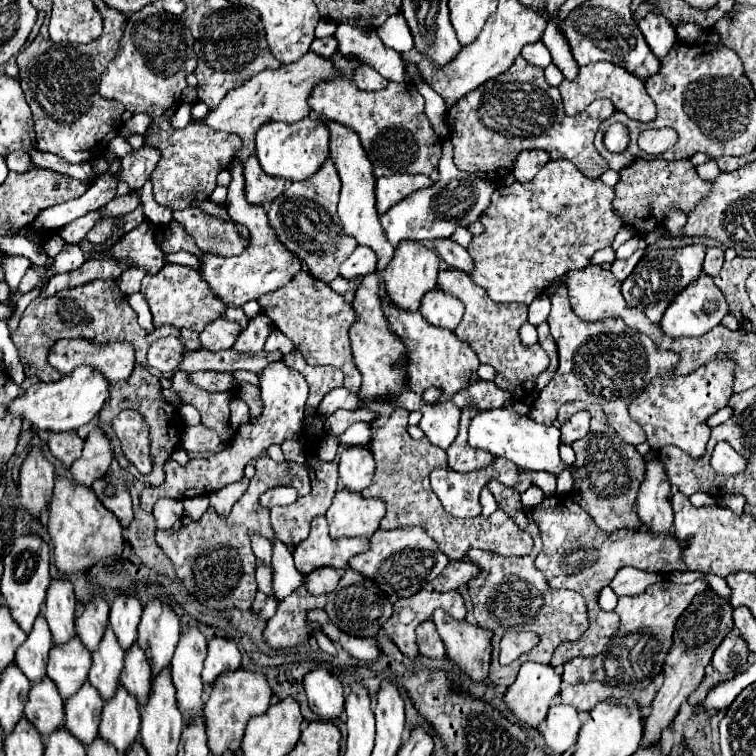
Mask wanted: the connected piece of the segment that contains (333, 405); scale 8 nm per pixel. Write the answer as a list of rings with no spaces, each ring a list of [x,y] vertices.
[[[334,388],[332,394],[322,400],[318,412],[322,416],[330,416],[332,412],[336,412],[340,408],[344,408],[344,410],[356,410],[360,406],[362,406],[362,400],[360,400],[358,394],[352,394],[346,388]]]

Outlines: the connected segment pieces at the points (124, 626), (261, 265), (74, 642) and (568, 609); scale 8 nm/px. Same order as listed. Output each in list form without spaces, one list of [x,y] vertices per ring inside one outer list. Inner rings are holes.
[[[120,594],[114,598],[110,606],[110,618],[108,624],[112,626],[120,646],[126,650],[132,646],[136,640],[136,628],[140,622],[140,612],[142,612],[142,602],[136,596],[126,596]]]
[[[232,162],[230,172],[232,172],[232,184],[228,186],[228,202],[226,202],[228,214],[232,220],[238,220],[244,226],[254,226],[254,232],[250,234],[248,248],[244,248],[244,252],[240,256],[220,258],[220,256],[212,256],[212,254],[204,254],[204,258],[200,260],[202,262],[200,274],[210,284],[212,292],[216,296],[220,296],[220,300],[224,300],[226,306],[244,306],[248,300],[258,300],[260,296],[270,294],[270,292],[282,288],[284,284],[288,284],[296,276],[296,272],[302,270],[304,262],[276,238],[276,232],[268,222],[266,210],[254,208],[252,204],[246,202],[242,164]]]
[[[74,636],[66,644],[52,646],[46,672],[56,682],[60,696],[64,700],[72,696],[72,692],[76,692],[86,682],[88,668],[90,668],[90,656],[92,654],[86,652],[78,636]]]
[[[488,480],[488,490],[494,494],[498,506],[508,512],[512,518],[516,518],[516,524],[530,532],[534,538],[534,548],[528,556],[500,556],[500,554],[492,554],[492,552],[484,552],[484,550],[476,550],[472,548],[466,556],[470,558],[470,562],[474,562],[480,568],[480,574],[476,578],[472,578],[468,582],[468,592],[474,604],[474,618],[478,620],[478,626],[488,628],[494,632],[492,636],[492,662],[490,662],[490,680],[496,686],[510,686],[516,676],[518,670],[524,662],[532,660],[532,662],[542,662],[548,664],[552,658],[552,652],[558,644],[568,642],[568,640],[578,640],[586,630],[588,630],[588,616],[586,616],[586,604],[584,598],[572,590],[552,590],[544,578],[544,574],[534,566],[534,560],[538,556],[538,552],[542,550],[542,540],[538,534],[538,528],[532,522],[530,512],[524,512],[524,506],[520,502],[520,492],[516,492],[514,488],[504,486],[498,480]],[[506,630],[530,630],[536,632],[542,640],[536,648],[532,648],[532,652],[522,654],[514,664],[508,666],[500,666],[498,664],[498,642],[504,636]]]

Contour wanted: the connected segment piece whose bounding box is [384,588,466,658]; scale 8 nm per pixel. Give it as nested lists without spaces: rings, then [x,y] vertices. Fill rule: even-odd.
[[[424,588],[410,598],[400,598],[394,604],[394,612],[384,624],[384,630],[404,656],[414,658],[418,654],[414,630],[420,622],[432,618],[436,608],[444,608],[456,620],[466,618],[466,606],[460,592],[436,592]]]

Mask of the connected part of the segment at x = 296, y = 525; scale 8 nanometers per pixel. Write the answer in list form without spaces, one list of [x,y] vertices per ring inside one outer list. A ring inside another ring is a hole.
[[[306,426],[304,432],[302,432],[302,438],[304,438],[304,450],[306,450],[306,460],[312,460],[310,464],[310,478],[312,478],[312,492],[304,498],[298,498],[294,504],[288,504],[288,506],[274,506],[270,510],[270,516],[272,516],[272,528],[276,532],[276,536],[290,548],[298,546],[300,540],[308,538],[308,532],[310,532],[310,522],[314,516],[318,514],[326,514],[326,510],[330,508],[332,504],[332,498],[336,494],[336,486],[338,486],[338,462],[322,462],[318,460],[316,456],[316,450],[322,442],[322,436],[316,436],[314,434],[314,428]]]

